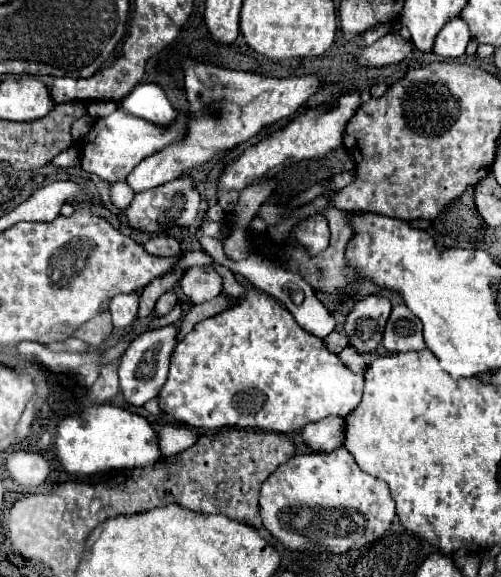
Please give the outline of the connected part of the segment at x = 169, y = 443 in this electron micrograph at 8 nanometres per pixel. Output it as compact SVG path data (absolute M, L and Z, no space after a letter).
M166 425L158 432L159 450L163 456L175 456L183 448L195 444L197 432L184 427Z

